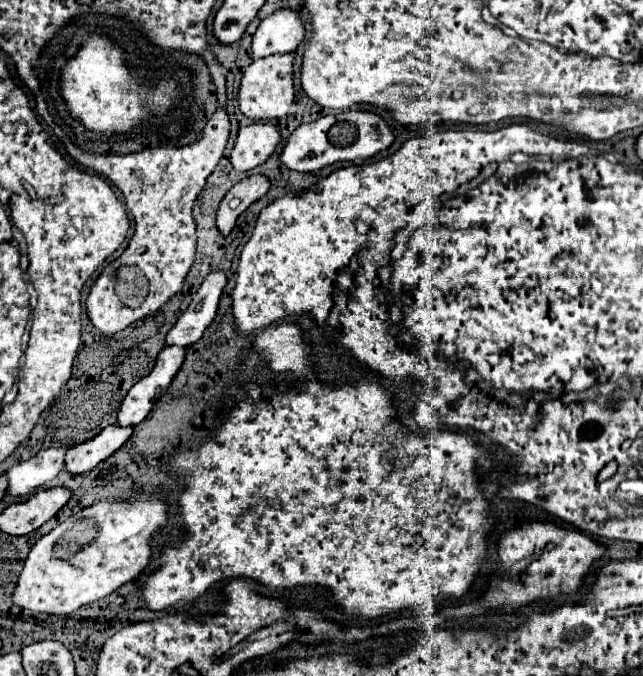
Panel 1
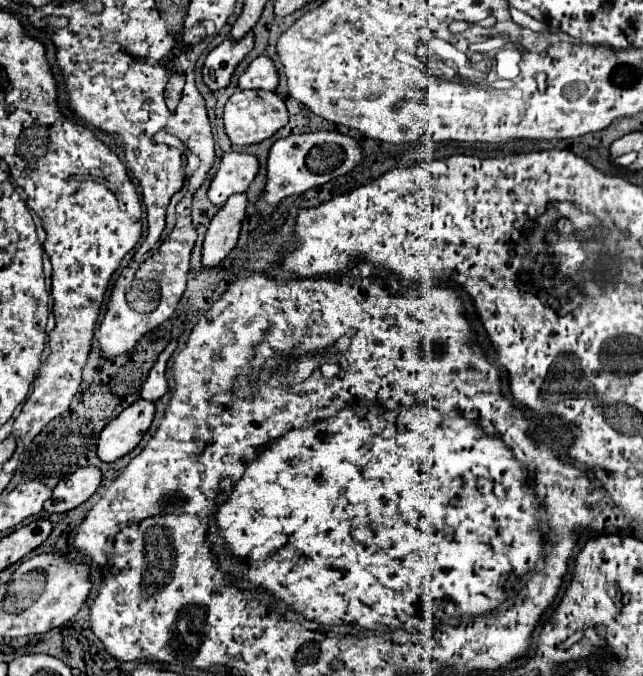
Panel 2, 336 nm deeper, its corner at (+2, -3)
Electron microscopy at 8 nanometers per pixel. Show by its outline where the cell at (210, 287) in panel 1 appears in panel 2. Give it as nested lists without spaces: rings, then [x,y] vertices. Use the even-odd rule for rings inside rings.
[[[171,341],[171,343],[167,345],[167,349],[159,355],[157,363],[153,365],[153,369],[151,369],[149,377],[147,377],[147,381],[145,381],[143,387],[141,387],[141,399],[143,399],[143,401],[153,401],[153,403],[155,403],[157,399],[161,399],[161,397],[165,395],[165,391],[167,391],[165,367],[167,367],[167,361],[169,361],[171,353],[175,351],[175,347],[177,347],[177,341]]]

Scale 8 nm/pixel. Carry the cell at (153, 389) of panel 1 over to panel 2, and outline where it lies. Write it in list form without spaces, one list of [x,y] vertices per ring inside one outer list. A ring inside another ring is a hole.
[[[135,401],[133,405],[123,409],[121,415],[111,419],[99,433],[97,457],[103,463],[113,463],[131,453],[147,433],[153,421],[153,413],[155,403],[141,401]]]

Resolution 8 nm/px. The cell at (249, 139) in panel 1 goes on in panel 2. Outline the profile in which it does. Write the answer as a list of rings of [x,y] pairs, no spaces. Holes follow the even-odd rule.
[[[225,153],[217,167],[215,177],[209,183],[207,197],[215,207],[223,207],[235,193],[245,193],[255,179],[259,163],[249,153]]]

